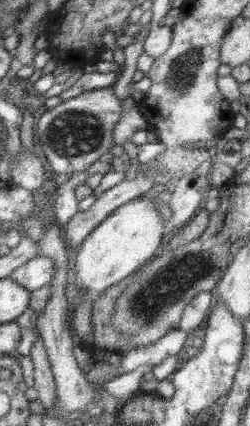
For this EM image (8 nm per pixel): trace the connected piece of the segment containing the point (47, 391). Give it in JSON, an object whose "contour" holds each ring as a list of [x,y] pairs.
{"contour":[[[34,327],[34,344],[30,350],[30,359],[32,361],[31,375],[33,376],[33,387],[38,392],[38,402],[50,410],[56,402],[56,393],[54,393],[54,379],[47,360],[46,352],[42,344],[42,338],[38,330]]]}

